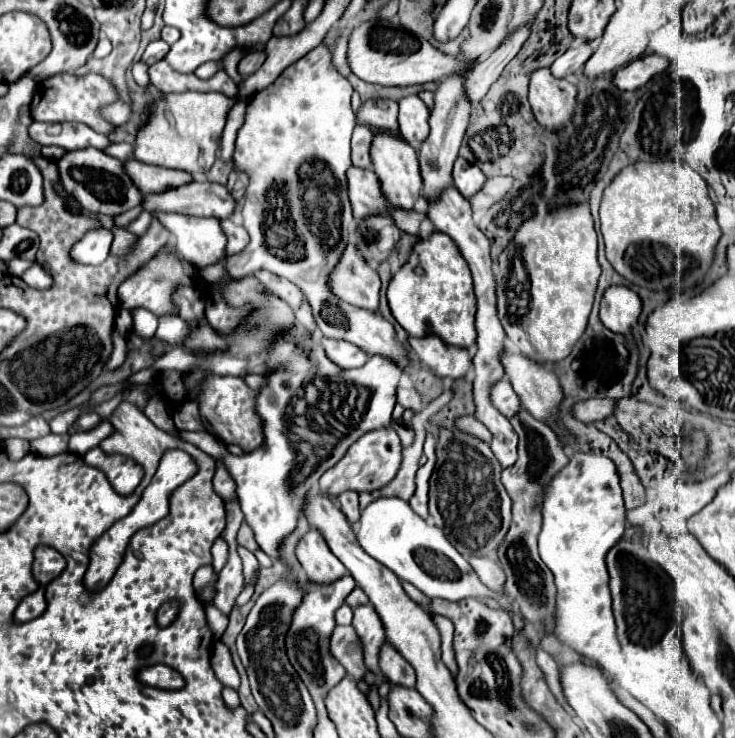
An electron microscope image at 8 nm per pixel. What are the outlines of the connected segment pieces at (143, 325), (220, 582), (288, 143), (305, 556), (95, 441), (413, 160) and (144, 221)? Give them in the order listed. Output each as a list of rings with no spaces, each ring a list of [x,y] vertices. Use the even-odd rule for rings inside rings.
[[[134,310],[134,334],[142,340],[150,340],[156,334],[156,326],[158,326],[158,318],[154,318],[150,312],[146,310]]]
[[[230,546],[228,550],[228,560],[224,564],[224,568],[218,572],[218,580],[216,580],[216,594],[212,604],[222,612],[222,614],[230,614],[236,596],[242,592],[242,584],[244,584],[244,576],[242,576],[242,560],[236,552],[236,546]]]
[[[318,46],[294,62],[288,70],[284,70],[274,84],[260,90],[246,108],[244,124],[236,136],[234,150],[234,170],[244,172],[248,176],[248,188],[244,194],[244,228],[250,232],[250,244],[242,254],[228,256],[222,266],[210,266],[210,270],[200,270],[200,276],[214,282],[218,274],[224,270],[234,278],[244,278],[256,272],[256,268],[270,270],[282,278],[294,282],[306,300],[312,306],[314,320],[320,332],[326,338],[346,340],[362,348],[368,356],[384,356],[386,360],[406,366],[410,362],[410,354],[402,342],[396,340],[394,326],[386,322],[380,314],[364,308],[356,308],[338,300],[328,290],[328,274],[338,262],[342,250],[348,244],[348,224],[352,224],[350,200],[346,198],[346,166],[350,162],[350,136],[356,126],[356,118],[350,104],[352,86],[350,82],[334,68],[332,54],[326,46]]]
[[[308,530],[296,544],[296,558],[312,582],[330,584],[346,574],[346,568],[330,552],[318,530]]]
[[[108,420],[100,422],[96,428],[88,430],[88,432],[76,432],[72,438],[70,438],[70,452],[74,454],[86,454],[88,448],[94,448],[98,446],[108,434],[112,434],[112,424]]]
[[[374,132],[374,140],[370,144],[370,160],[372,160],[372,170],[380,180],[380,190],[386,196],[390,208],[410,210],[422,190],[416,150],[406,140],[402,140],[398,134]]]
[[[142,212],[142,214],[138,214],[138,218],[134,218],[134,220],[126,226],[126,230],[132,232],[132,234],[136,234],[136,236],[140,236],[140,234],[146,230],[146,226],[150,224],[150,218],[152,218],[152,216],[148,216],[146,212]]]

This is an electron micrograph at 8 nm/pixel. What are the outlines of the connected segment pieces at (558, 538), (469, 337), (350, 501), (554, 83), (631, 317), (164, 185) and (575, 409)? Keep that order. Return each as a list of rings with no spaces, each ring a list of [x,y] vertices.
[[[574,452],[568,464],[550,480],[542,494],[542,532],[538,550],[558,586],[558,640],[596,660],[618,678],[622,650],[614,636],[614,616],[608,590],[606,554],[624,536],[624,500],[616,466],[594,452]]]
[[[432,232],[414,244],[408,262],[392,276],[386,298],[392,316],[410,336],[420,338],[434,332],[452,346],[468,348],[476,342],[476,296],[472,286],[470,268],[458,246],[444,232]]]
[[[342,492],[338,494],[338,508],[342,510],[342,514],[346,514],[350,524],[356,524],[360,518],[360,510],[358,510],[358,492]]]
[[[540,68],[530,74],[528,100],[536,120],[556,130],[562,128],[574,112],[576,86],[566,78],[554,78],[550,68]]]
[[[610,286],[602,294],[600,302],[600,320],[606,328],[616,330],[618,334],[630,332],[630,326],[638,320],[642,302],[636,292],[626,286]]]
[[[134,158],[124,162],[124,172],[130,176],[134,186],[142,194],[150,194],[154,190],[170,190],[170,186],[182,186],[182,182],[192,182],[190,174],[184,174],[180,170],[142,164]]]
[[[608,398],[580,400],[572,406],[572,414],[576,420],[596,422],[596,420],[606,418],[606,414],[610,414],[610,406],[614,406],[614,400],[608,400]]]

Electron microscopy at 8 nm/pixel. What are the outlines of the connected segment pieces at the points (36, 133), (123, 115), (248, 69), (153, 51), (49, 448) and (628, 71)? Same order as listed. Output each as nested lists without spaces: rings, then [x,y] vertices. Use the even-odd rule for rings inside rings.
[[[34,122],[30,128],[30,138],[40,142],[42,146],[60,146],[64,150],[80,150],[80,148],[106,148],[110,142],[104,134],[94,132],[86,124],[78,122],[56,122],[44,124]]]
[[[114,102],[102,108],[102,118],[106,118],[110,124],[120,126],[130,118],[130,106],[124,102]]]
[[[264,52],[246,54],[246,56],[238,62],[238,72],[240,72],[240,76],[242,76],[242,78],[248,78],[250,74],[254,74],[254,72],[262,66],[264,58],[266,58],[266,54],[264,54]]]
[[[156,40],[156,42],[148,44],[148,48],[144,50],[140,62],[144,62],[144,64],[150,66],[150,64],[154,64],[158,60],[164,60],[164,56],[168,54],[168,50],[170,50],[170,46],[164,40]]]
[[[48,434],[44,438],[36,438],[30,442],[30,450],[36,456],[54,456],[64,452],[64,436]]]
[[[646,54],[646,56],[632,60],[630,64],[622,66],[620,70],[616,70],[612,84],[618,90],[636,90],[636,88],[644,86],[652,76],[666,70],[668,66],[670,66],[668,58],[662,58],[656,54]]]

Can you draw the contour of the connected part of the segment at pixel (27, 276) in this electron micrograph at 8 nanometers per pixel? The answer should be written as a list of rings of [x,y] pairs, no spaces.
[[[34,262],[34,264],[22,274],[22,280],[24,280],[30,288],[36,288],[36,290],[48,290],[48,288],[54,284],[50,272],[48,272],[44,266],[40,266],[38,262]]]

